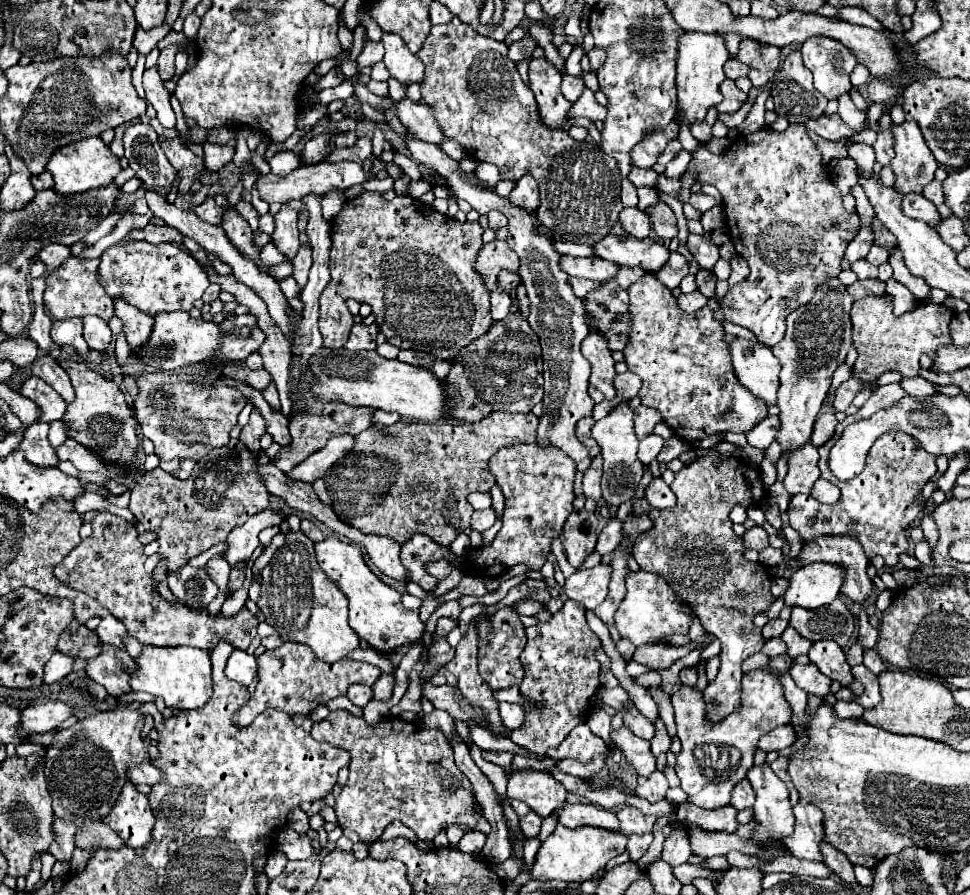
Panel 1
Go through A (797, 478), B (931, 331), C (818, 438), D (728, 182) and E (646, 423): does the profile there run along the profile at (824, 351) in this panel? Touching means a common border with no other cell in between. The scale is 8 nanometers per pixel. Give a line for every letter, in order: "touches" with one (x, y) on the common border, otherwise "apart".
A: touches (800, 447)
B: touches (851, 323)
C: touches (812, 428)
D: touches (800, 306)
E: apart

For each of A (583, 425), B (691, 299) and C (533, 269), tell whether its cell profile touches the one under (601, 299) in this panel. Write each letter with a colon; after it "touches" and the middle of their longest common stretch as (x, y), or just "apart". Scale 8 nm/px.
A: apart
B: apart
C: touches (584, 308)

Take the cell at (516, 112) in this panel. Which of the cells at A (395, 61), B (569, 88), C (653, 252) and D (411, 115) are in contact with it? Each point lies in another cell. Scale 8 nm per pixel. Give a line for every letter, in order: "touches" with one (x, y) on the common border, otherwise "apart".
A: touches (423, 66)
B: apart
C: touches (601, 237)
D: touches (435, 117)

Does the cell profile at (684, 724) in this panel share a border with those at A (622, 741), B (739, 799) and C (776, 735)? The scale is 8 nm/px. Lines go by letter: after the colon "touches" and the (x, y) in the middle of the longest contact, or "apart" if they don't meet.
A: apart
B: touches (734, 787)
C: touches (769, 731)

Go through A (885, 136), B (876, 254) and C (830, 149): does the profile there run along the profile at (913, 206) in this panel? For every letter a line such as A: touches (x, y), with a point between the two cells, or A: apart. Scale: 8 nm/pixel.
A: apart
B: apart
C: apart

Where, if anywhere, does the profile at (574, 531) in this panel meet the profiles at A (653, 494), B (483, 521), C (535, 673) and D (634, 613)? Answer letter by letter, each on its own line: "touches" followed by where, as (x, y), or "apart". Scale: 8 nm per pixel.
A: apart
B: apart
C: apart
D: apart

